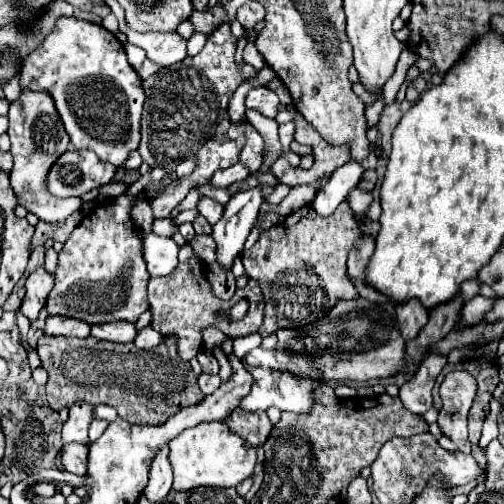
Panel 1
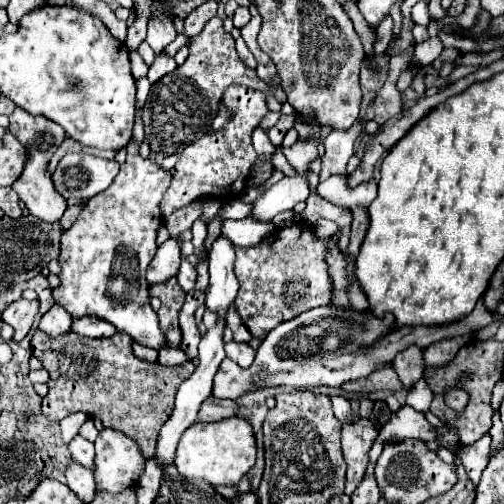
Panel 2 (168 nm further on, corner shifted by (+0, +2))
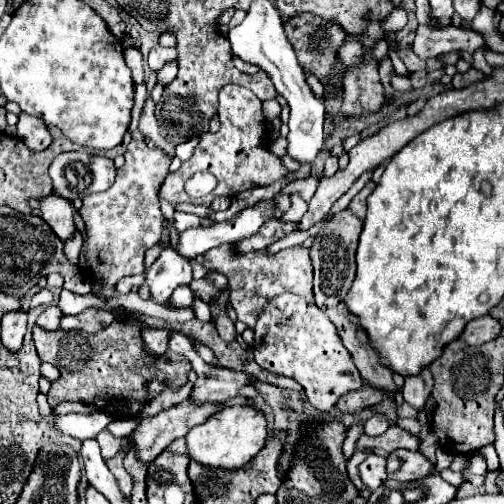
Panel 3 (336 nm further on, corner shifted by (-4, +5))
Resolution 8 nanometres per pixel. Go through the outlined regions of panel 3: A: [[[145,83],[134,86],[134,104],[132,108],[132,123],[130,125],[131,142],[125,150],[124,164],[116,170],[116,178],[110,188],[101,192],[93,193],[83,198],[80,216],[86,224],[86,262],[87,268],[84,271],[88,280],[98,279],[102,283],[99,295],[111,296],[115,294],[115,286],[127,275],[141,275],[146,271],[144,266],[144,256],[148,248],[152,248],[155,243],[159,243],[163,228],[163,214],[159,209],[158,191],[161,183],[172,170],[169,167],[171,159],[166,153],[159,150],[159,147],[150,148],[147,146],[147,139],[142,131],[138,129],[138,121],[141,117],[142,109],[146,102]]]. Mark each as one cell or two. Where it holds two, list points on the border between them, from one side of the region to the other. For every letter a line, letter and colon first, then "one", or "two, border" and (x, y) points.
A: one

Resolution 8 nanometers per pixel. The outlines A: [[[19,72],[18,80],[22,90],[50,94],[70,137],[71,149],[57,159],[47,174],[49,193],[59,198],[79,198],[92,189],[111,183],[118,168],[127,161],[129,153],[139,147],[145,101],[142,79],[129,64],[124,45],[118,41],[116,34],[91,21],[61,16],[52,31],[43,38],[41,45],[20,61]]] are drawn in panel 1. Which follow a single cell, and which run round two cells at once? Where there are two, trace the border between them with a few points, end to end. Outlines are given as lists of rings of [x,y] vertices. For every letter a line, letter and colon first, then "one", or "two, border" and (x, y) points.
A: two, border (71, 149), (92, 150), (101, 160), (107, 161), (117, 168)

